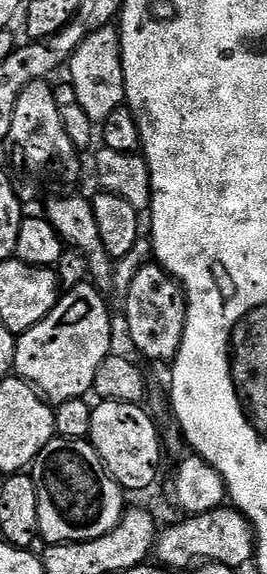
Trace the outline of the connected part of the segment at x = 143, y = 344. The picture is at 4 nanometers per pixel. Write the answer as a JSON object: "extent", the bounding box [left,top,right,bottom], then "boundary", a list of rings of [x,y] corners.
{"extent":[123,265,188,363],"boundary":[[[147,265],[138,271],[123,299],[124,319],[128,322],[128,335],[133,345],[156,363],[175,360],[184,341],[188,317],[184,288],[163,267]]]}

